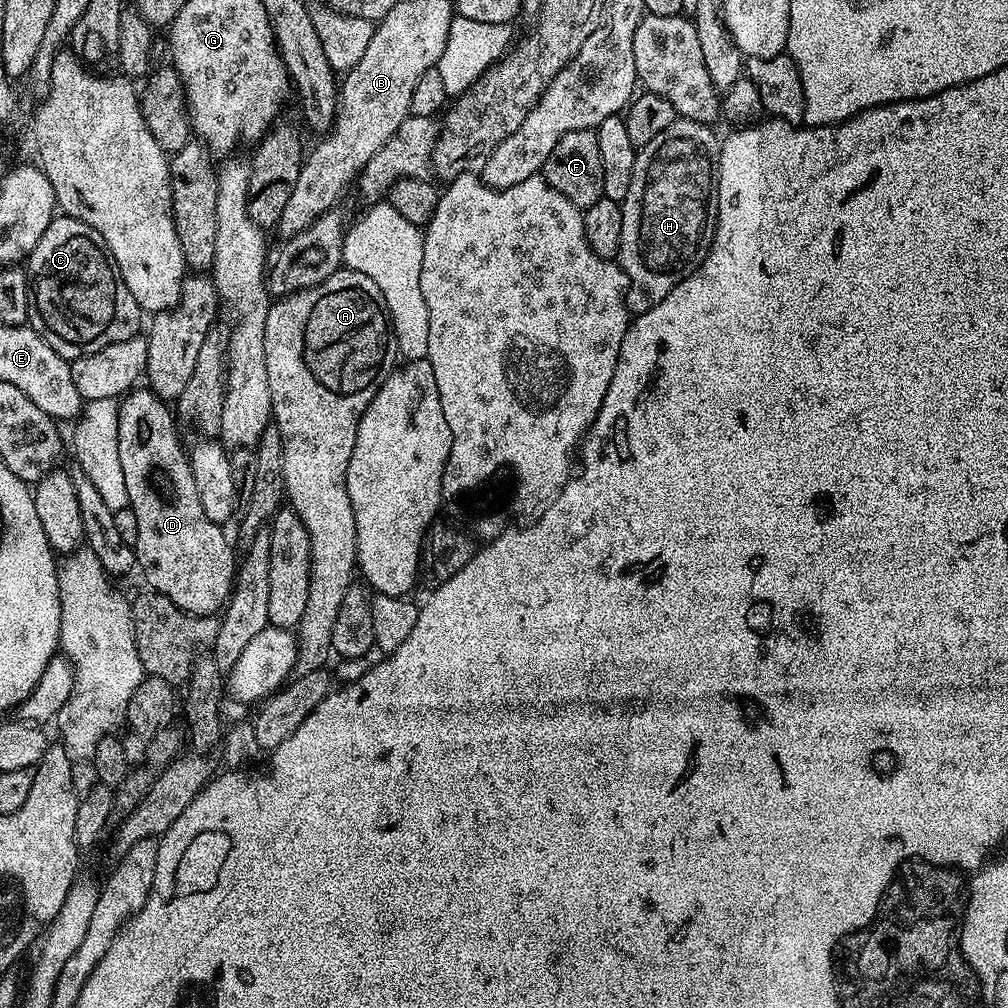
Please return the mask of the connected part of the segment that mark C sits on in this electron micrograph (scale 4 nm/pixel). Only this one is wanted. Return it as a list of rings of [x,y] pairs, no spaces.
[[[63,214],[53,218],[50,226],[44,228],[42,238],[38,238],[38,246],[34,246],[32,253],[26,257],[26,271],[28,274],[28,324],[62,359],[71,362],[86,354],[94,354],[94,350],[102,350],[102,346],[110,346],[110,342],[126,342],[126,338],[135,336],[141,331],[142,309],[138,306],[138,302],[134,302],[134,294],[130,294],[130,290],[126,290],[126,282],[122,282],[120,271],[116,269],[116,264],[112,261],[112,255],[108,252],[102,234],[98,234],[98,230],[86,226],[86,222]]]

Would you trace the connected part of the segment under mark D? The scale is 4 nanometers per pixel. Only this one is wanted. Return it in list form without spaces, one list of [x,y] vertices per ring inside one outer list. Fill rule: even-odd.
[[[144,386],[127,393],[119,401],[118,453],[129,494],[128,502],[138,518],[138,538],[134,548],[135,551],[144,552],[145,570],[153,571],[152,576],[156,580],[148,584],[151,591],[170,598],[181,611],[187,612],[188,615],[196,617],[215,615],[223,609],[231,595],[238,560],[237,557],[232,557],[232,548],[224,537],[225,529],[219,524],[210,522],[210,518],[206,516],[206,510],[202,510],[190,456],[180,446],[176,424],[172,421],[172,412],[168,408],[171,407]],[[167,568],[173,568],[176,573],[169,580],[160,580]]]

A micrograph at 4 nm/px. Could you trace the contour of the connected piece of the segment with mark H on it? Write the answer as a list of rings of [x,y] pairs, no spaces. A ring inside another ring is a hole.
[[[677,118],[654,138],[654,142],[646,142],[646,146],[637,151],[634,178],[630,178],[630,190],[620,205],[622,242],[618,263],[628,276],[626,303],[629,313],[639,314],[658,306],[658,302],[662,302],[689,272],[695,272],[706,258],[709,243],[716,233],[716,218],[710,214],[710,205],[716,198],[716,164],[720,161],[721,146],[712,131],[707,124]]]

